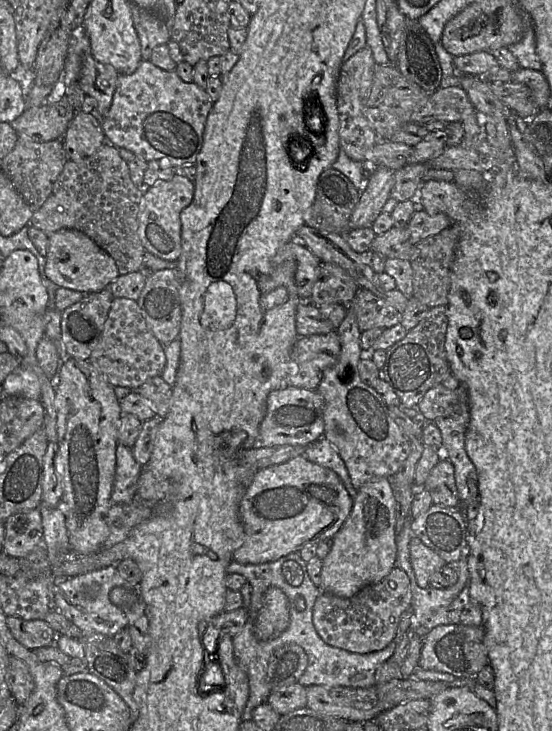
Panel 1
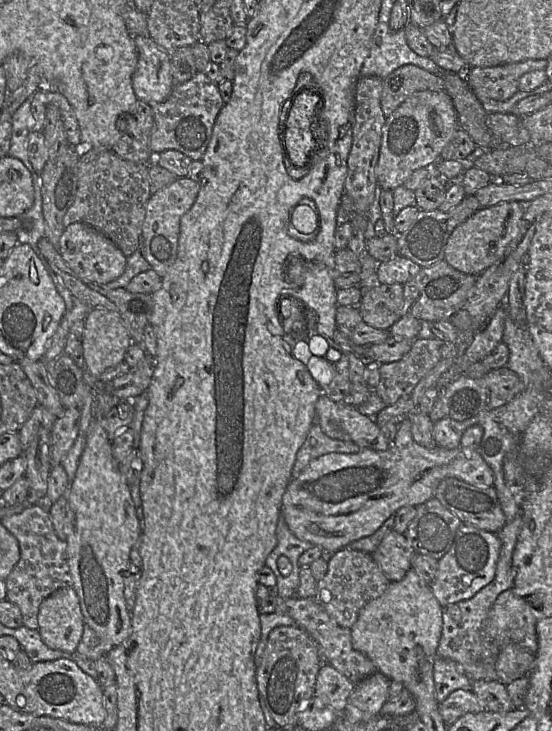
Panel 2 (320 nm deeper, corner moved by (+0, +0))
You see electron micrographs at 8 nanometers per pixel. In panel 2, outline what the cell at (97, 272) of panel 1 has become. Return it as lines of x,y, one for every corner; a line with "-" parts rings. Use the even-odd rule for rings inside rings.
85,223
67,226
59,240
59,253
84,283
105,285
123,274
127,257
107,236

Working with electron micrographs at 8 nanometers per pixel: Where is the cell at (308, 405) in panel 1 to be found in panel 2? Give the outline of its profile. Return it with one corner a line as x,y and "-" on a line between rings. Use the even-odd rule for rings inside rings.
321,394
317,400
316,423
330,438
352,441
361,449
387,450
391,443
374,418
361,414
356,407
335,402

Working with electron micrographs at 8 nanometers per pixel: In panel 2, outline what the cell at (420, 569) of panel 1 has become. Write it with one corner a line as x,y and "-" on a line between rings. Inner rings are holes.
392,530
371,556
390,582
398,582
412,568
411,559
414,554
415,550
406,536

